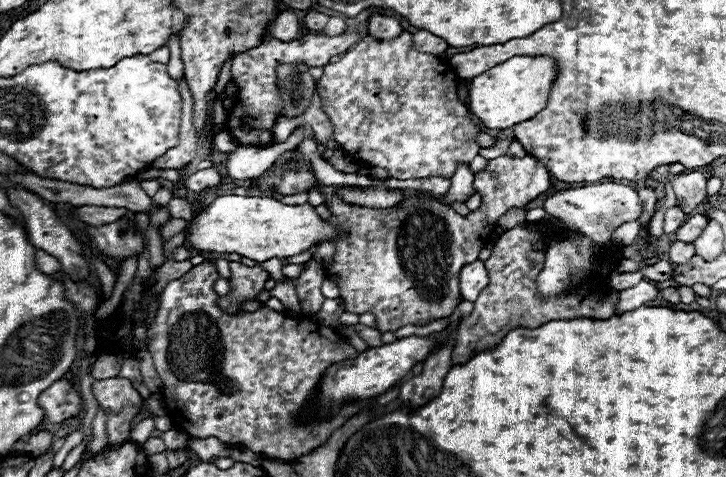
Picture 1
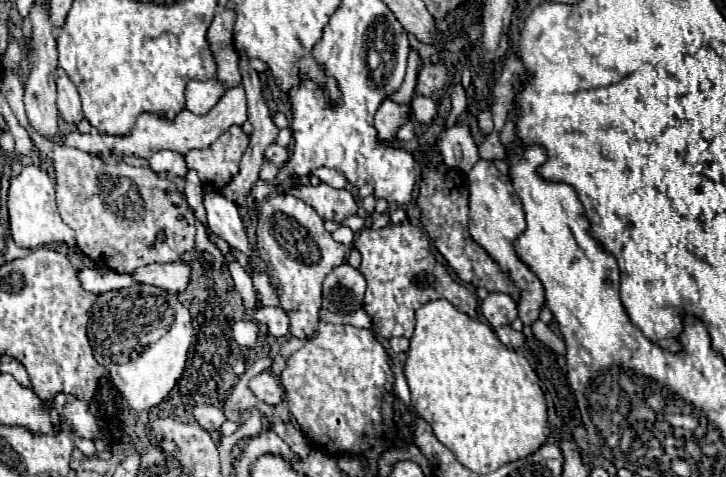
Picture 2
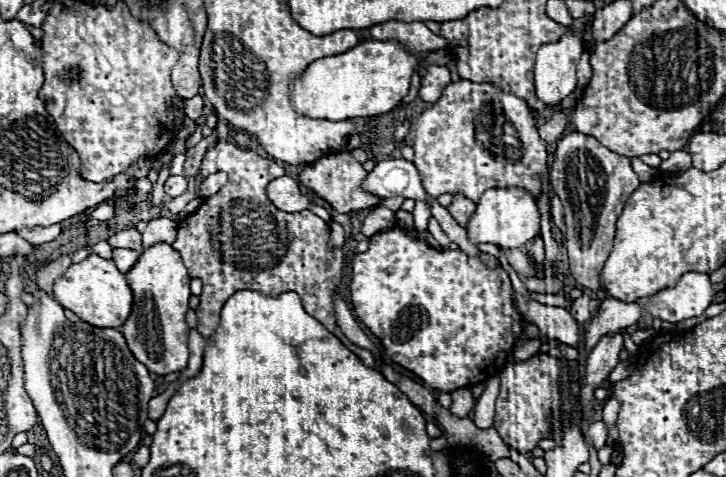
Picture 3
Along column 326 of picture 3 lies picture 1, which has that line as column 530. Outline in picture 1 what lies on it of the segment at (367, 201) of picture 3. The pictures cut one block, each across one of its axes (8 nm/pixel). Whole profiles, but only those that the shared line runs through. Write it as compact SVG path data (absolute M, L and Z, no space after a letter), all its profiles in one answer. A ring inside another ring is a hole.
M528 154L522 156L522 158L500 156L500 158L494 158L494 160L488 162L488 170L478 172L478 174L474 176L474 186L476 186L476 190L478 190L478 194L480 194L480 198L482 198L482 208L474 210L474 212L468 214L466 218L462 218L460 214L456 214L450 206L444 206L444 204L440 204L440 202L428 202L426 198L410 198L408 202L402 202L400 206L394 206L394 208L360 208L360 206L350 206L350 204L340 202L340 200L334 196L336 186L326 186L326 188L322 188L322 194L326 196L326 206L328 206L328 210L336 216L340 230L348 230L348 238L344 238L344 242L336 242L334 258L332 258L332 262L326 266L326 278L330 278L330 280L334 280L334 282L338 284L338 288L340 288L340 298L342 298L342 302L344 302L346 312L352 312L352 314L370 312L370 314L374 314L376 320L378 320L378 330L380 330L380 332L394 332L394 330L398 330L398 328L402 328L402 326L408 326L408 324L412 324L412 326L426 326L426 324L430 324L432 320L448 318L448 316L456 310L456 306L464 300L462 294L460 294L460 270L462 270L468 262L478 260L480 250L490 242L490 234L492 234L494 228L496 228L496 220L498 220L504 212L508 212L510 208L524 208L528 202L532 202L534 198L538 198L540 194L544 194L544 192L550 188L550 172L546 170L546 166L544 166L540 160L536 160L536 158L528 156Z

